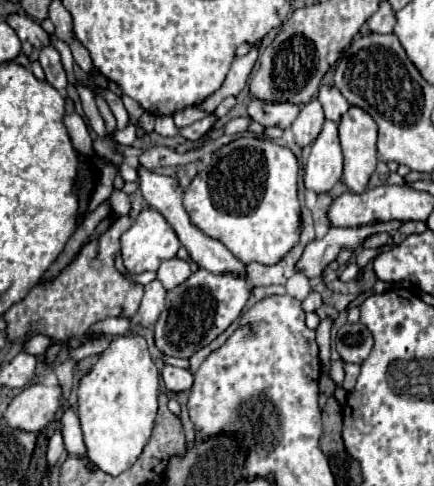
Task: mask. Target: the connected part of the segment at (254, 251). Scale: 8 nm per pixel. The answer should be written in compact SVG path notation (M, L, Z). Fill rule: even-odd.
M239 137L213 153L205 169L199 171L191 185L185 189L183 207L197 229L221 241L239 261L275 265L289 253L291 247L299 243L301 209L297 199L297 181L299 181L297 157L287 147L281 147L269 139Z

